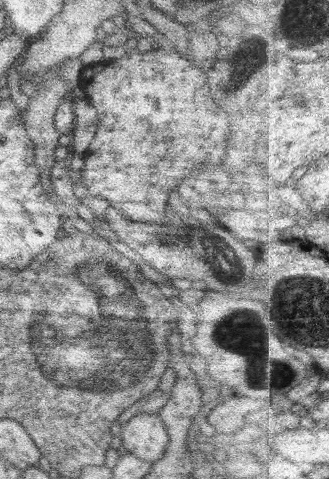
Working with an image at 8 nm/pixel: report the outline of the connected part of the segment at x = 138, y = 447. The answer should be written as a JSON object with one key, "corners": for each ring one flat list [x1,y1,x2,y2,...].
{"corners":[[139,413,120,425,119,440,125,452,152,463,163,456,168,434,155,413]]}

